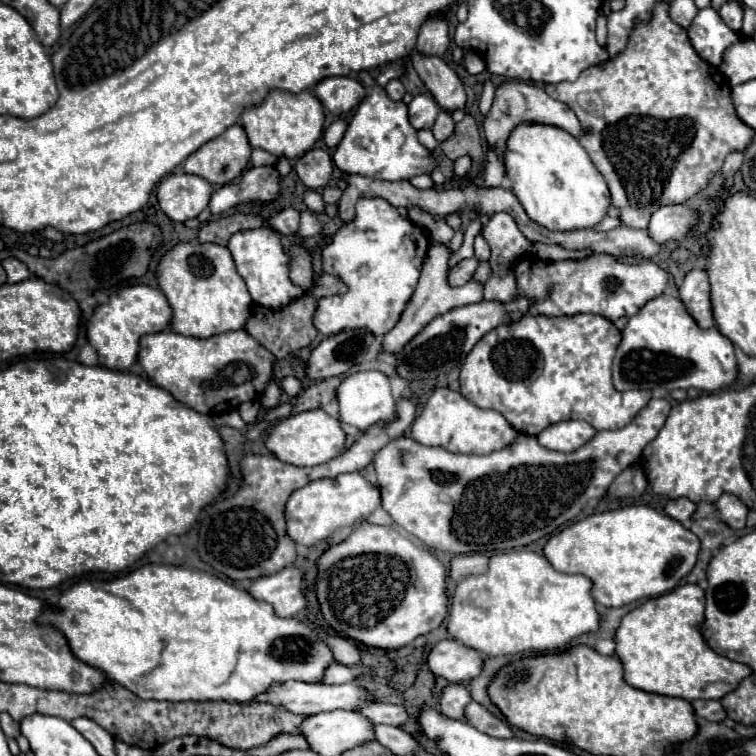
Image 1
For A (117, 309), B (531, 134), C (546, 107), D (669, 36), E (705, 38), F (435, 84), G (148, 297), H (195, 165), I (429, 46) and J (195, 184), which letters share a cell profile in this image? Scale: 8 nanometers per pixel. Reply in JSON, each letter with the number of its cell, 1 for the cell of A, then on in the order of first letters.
{"A":1,"B":2,"C":3,"D":4,"E":5,"F":6,"G":1,"H":7,"I":8,"J":9}

